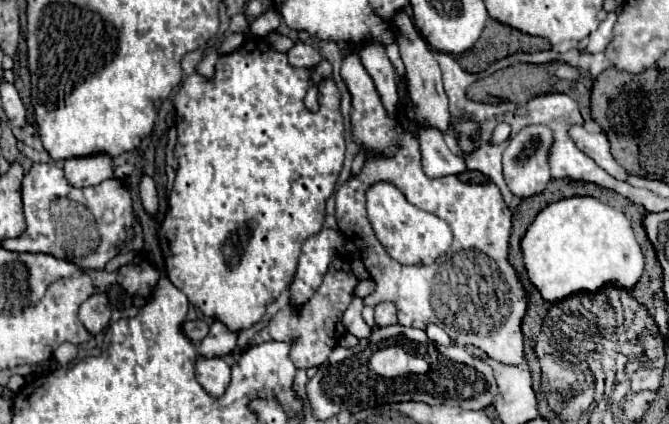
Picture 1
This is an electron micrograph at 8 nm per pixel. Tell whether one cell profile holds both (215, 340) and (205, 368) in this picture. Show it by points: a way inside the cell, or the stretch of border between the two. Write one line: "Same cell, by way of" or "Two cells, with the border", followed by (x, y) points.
Two cells, with the border (199, 356), (205, 357), (206, 359), (213, 359), (214, 357), (228, 358)

